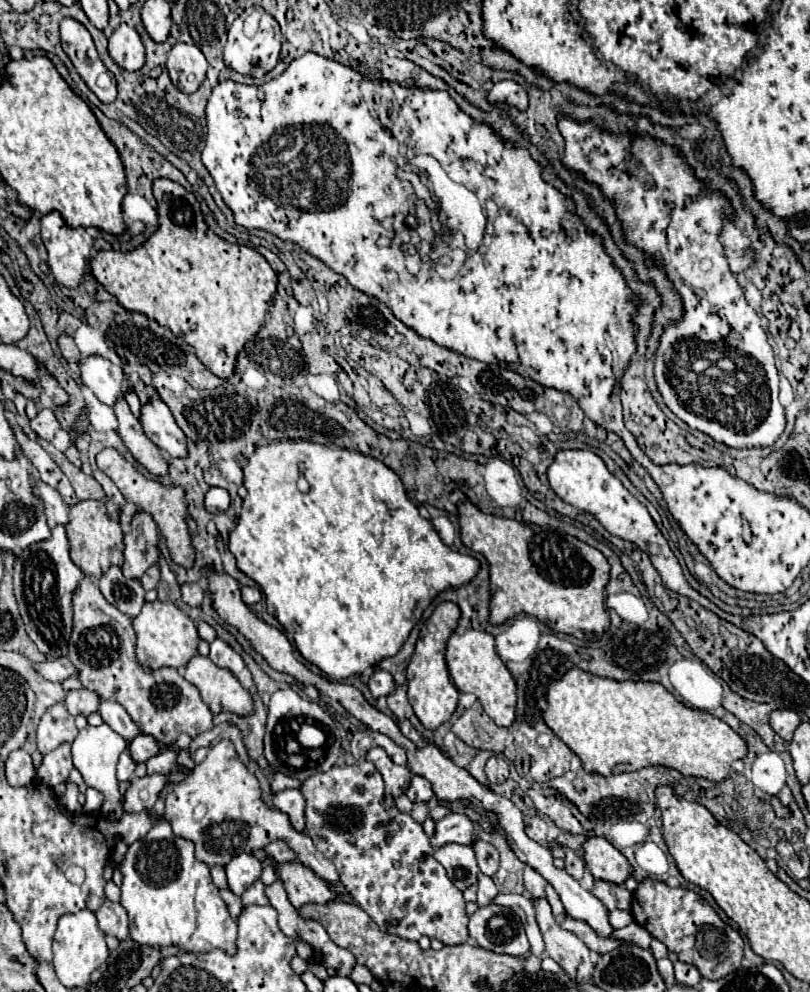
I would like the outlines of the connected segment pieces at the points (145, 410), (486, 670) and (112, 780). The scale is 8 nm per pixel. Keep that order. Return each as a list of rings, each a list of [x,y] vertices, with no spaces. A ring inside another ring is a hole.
[[[154,399],[142,405],[142,427],[146,435],[170,457],[188,457],[188,445],[184,431],[176,425],[172,411],[162,399]]]
[[[476,629],[452,633],[446,647],[446,663],[450,677],[460,693],[474,693],[496,725],[512,725],[516,709],[516,681],[494,649],[494,635]]]
[[[106,723],[98,725],[98,727],[88,725],[88,727],[80,729],[76,739],[72,741],[74,767],[82,773],[88,787],[94,787],[104,793],[104,802],[100,812],[106,814],[106,818],[110,821],[116,821],[122,817],[124,812],[122,797],[118,791],[118,779],[116,779],[116,763],[118,763],[118,757],[124,749],[126,749],[126,741],[114,729],[110,729],[110,725],[106,725]]]

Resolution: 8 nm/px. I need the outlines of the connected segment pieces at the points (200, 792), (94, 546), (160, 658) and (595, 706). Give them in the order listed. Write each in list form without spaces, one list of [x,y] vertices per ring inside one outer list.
[[[220,739],[216,745],[212,745],[206,759],[190,769],[182,781],[166,781],[160,797],[166,803],[164,815],[172,825],[174,835],[190,839],[196,847],[196,859],[208,867],[226,867],[232,857],[240,853],[254,853],[264,849],[270,841],[282,839],[296,853],[302,865],[310,867],[316,875],[326,879],[334,891],[346,893],[334,865],[314,847],[312,839],[306,833],[298,833],[290,825],[286,813],[264,803],[256,775],[250,773],[250,769],[238,759],[232,741]]]
[[[86,499],[78,501],[70,507],[70,521],[66,523],[66,537],[70,543],[70,559],[84,575],[92,579],[102,577],[102,573],[110,565],[122,565],[124,561],[124,543],[122,543],[122,529],[116,519],[110,517],[106,505],[102,501]]]
[[[152,601],[144,603],[142,611],[138,617],[132,619],[134,631],[136,631],[136,657],[144,669],[160,669],[160,667],[174,667],[180,669],[184,667],[190,657],[198,653],[198,631],[194,621],[184,615],[174,603],[168,601]]]
[[[574,667],[548,687],[546,699],[546,725],[580,757],[586,773],[608,777],[628,773],[612,771],[618,765],[630,765],[630,771],[662,765],[682,775],[722,781],[732,763],[748,753],[746,741],[724,721],[686,707],[660,683],[612,681]]]

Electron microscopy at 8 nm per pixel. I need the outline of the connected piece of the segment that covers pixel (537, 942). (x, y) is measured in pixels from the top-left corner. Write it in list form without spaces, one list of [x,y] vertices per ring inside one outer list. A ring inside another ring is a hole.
[[[498,893],[492,903],[496,905],[502,905],[502,907],[510,907],[514,909],[514,913],[520,915],[522,923],[524,923],[524,929],[526,929],[526,935],[528,935],[528,941],[532,945],[532,953],[534,955],[540,955],[544,951],[544,941],[542,941],[542,933],[538,929],[538,923],[536,923],[536,917],[534,917],[534,905],[532,901],[526,897],[526,895],[516,895],[516,893]]]

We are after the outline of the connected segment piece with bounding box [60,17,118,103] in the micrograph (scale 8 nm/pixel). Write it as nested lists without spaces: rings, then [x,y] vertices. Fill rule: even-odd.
[[[66,17],[60,23],[60,37],[62,37],[62,49],[64,53],[72,59],[76,71],[80,73],[80,77],[86,81],[86,85],[90,87],[90,91],[102,101],[102,103],[112,103],[118,95],[116,91],[116,79],[114,75],[106,69],[104,61],[100,59],[96,45],[92,41],[92,35],[88,33],[88,29],[78,23],[76,19]],[[102,75],[108,75],[108,85],[100,87],[98,79]]]

